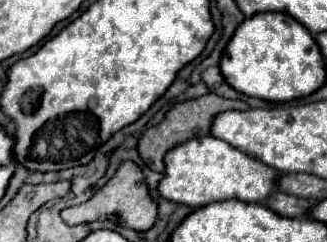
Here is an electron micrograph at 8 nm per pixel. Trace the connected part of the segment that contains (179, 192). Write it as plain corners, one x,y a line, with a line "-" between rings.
212,135
194,137
180,143
166,153
164,163
166,171
158,183
158,193
172,203
188,205
192,209
224,199
262,203
266,201
266,195
270,195
276,187
276,177
280,175
276,169
252,159
250,155
234,149
226,141
220,141

